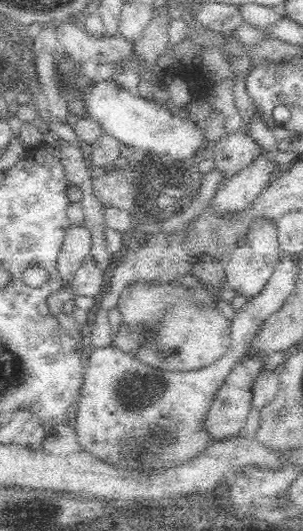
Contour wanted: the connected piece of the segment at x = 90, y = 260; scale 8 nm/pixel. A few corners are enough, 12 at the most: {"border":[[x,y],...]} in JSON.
{"border":[[82,258],[72,280],[74,295],[98,299],[104,288],[104,272],[95,258]]}

